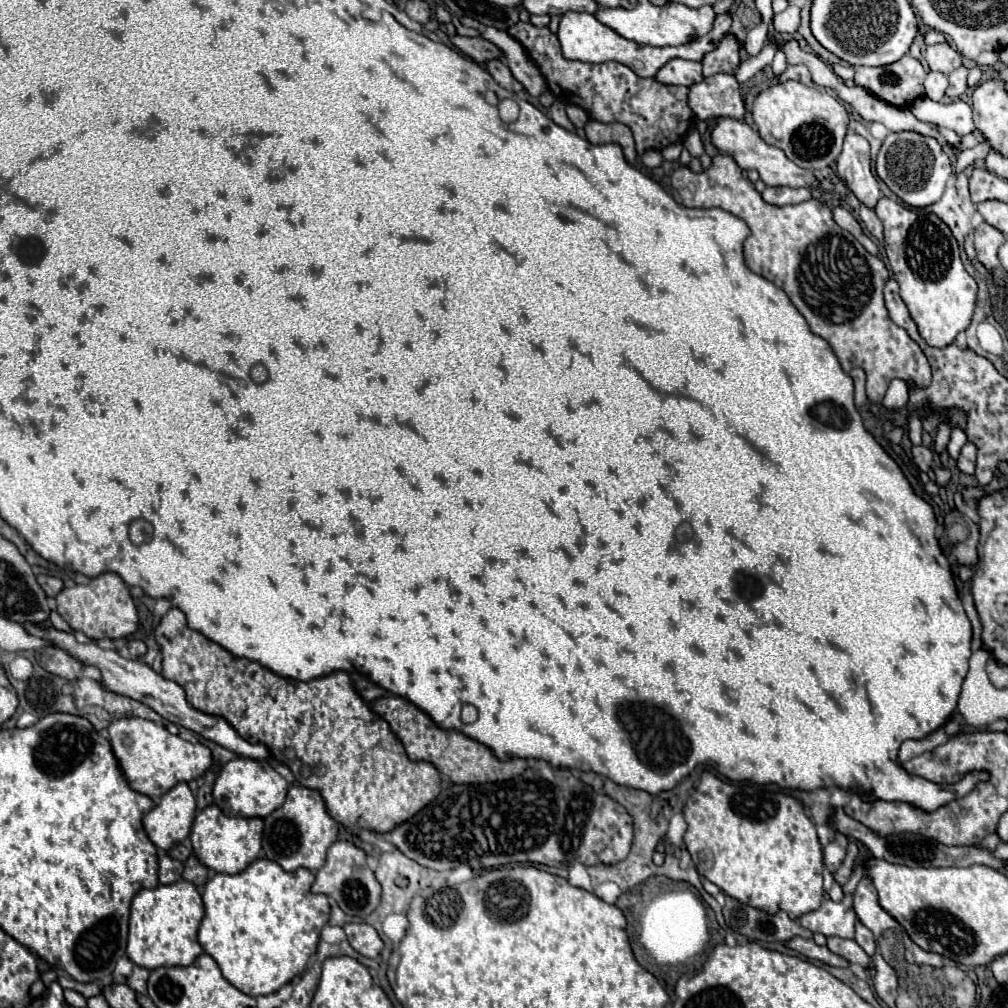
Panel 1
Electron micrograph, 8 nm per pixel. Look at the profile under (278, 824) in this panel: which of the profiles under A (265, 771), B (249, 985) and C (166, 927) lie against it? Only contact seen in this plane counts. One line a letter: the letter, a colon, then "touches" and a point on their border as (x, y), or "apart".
A: touches (279, 806)
B: touches (283, 868)
C: apart

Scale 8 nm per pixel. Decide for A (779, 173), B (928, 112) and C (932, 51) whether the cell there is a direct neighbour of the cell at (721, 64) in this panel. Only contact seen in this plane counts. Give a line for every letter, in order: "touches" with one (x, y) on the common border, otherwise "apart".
A: apart
B: apart
C: apart

